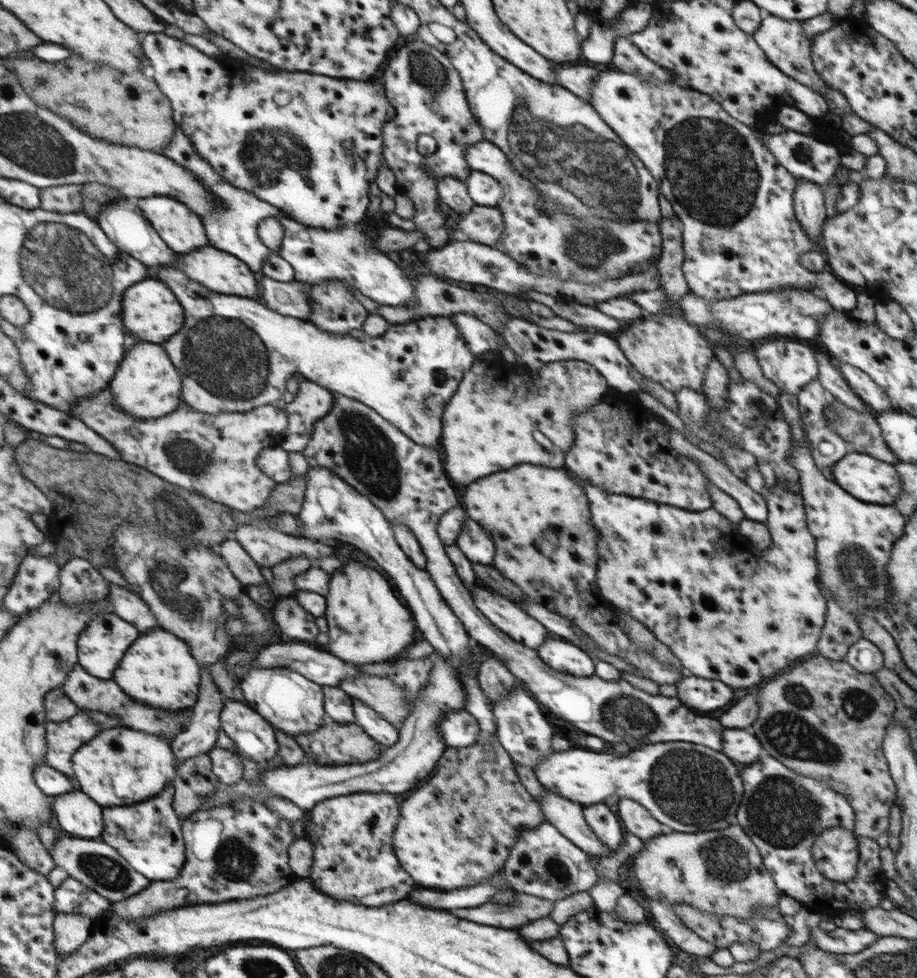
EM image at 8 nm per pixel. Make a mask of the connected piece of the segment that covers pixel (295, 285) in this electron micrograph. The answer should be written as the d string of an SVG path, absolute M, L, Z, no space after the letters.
M262 277L261 280L261 296L265 301L267 308L283 314L283 316L293 316L293 318L301 318L301 320L309 320L311 317L311 296L310 292L311 283L303 283L293 279L289 282L279 282L273 278Z

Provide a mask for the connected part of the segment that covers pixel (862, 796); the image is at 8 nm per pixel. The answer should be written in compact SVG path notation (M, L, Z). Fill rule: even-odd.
M817 655L793 666L787 673L779 672L772 680L762 682L755 699L759 710L751 728L759 746L796 774L818 779L842 794L854 810L854 833L877 838L886 832L887 810L893 798L897 798L897 788L893 788L887 774L881 738L893 712L893 698L879 686L875 676L855 670L844 660L832 661Z

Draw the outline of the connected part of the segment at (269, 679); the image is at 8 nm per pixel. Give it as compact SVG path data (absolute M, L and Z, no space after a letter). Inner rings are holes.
M289 667L253 668L240 683L245 700L273 726L293 737L313 733L325 723L326 694L323 685Z

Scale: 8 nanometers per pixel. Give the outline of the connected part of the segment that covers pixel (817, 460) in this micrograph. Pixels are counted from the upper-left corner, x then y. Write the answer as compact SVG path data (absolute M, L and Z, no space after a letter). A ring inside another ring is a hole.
M817 378L811 379L799 389L796 399L799 420L815 466L833 466L833 463L845 456L851 448L850 444L843 441L833 429L825 426L821 410L827 399L826 390Z

